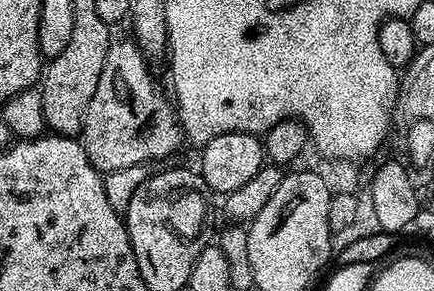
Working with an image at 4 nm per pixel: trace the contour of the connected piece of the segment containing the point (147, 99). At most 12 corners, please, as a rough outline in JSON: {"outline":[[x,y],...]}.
{"outline":[[115,40],[80,140],[103,175],[184,145],[133,40]]}

